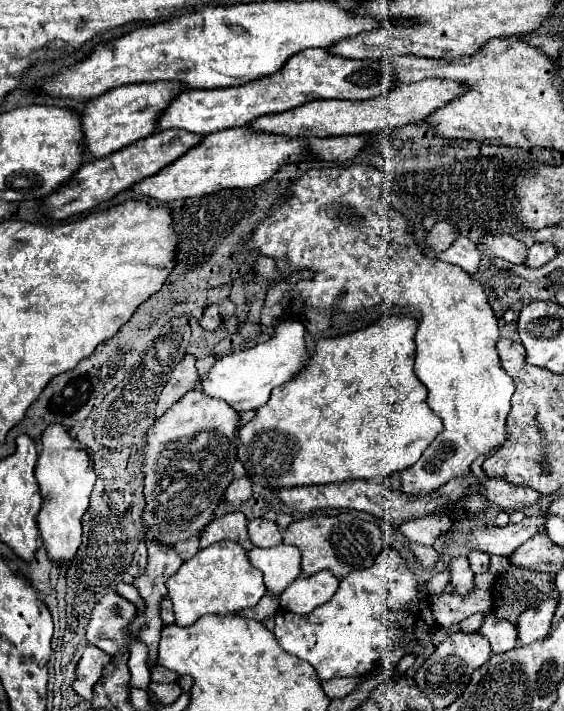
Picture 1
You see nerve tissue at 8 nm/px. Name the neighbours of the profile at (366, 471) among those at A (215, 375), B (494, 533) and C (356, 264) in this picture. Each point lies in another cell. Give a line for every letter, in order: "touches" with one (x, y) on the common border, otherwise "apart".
A: touches (283, 383)
B: apart
C: touches (426, 400)

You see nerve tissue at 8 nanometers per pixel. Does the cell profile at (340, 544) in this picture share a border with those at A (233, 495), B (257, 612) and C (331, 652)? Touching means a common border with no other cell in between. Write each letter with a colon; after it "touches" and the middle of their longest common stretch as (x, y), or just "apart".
A: apart
B: apart
C: touches (363, 568)

